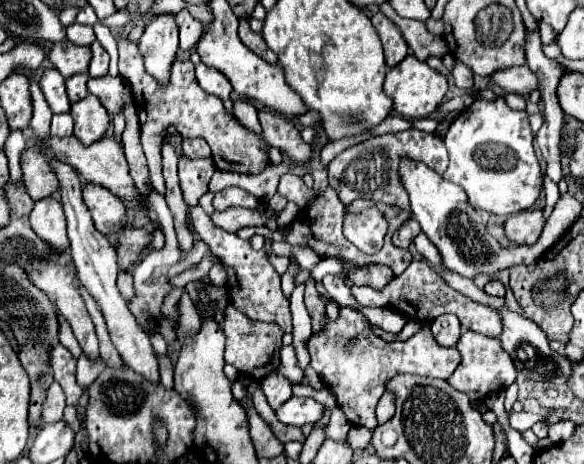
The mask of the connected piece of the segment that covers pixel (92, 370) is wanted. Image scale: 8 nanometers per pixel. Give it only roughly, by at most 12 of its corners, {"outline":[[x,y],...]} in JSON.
{"outline":[[81,354],[77,380],[89,386],[103,368],[103,358]]}

